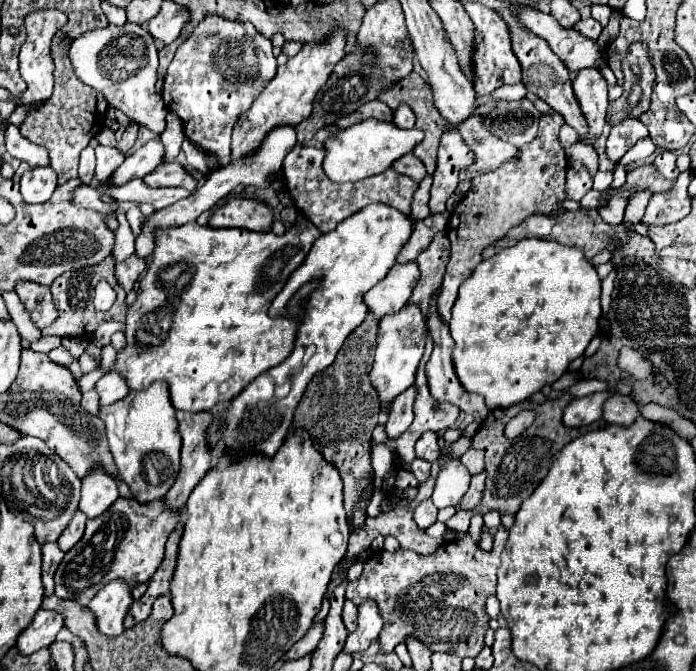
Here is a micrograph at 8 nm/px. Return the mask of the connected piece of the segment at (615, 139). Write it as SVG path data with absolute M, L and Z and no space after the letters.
M626 118L620 124L616 124L610 130L610 136L606 140L606 156L618 164L620 158L642 138L646 138L646 126L642 126L640 120L634 118Z

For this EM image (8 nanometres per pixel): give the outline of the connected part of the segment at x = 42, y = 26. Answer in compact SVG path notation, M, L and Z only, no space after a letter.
M38 10L34 14L30 14L26 18L26 30L28 30L28 38L19 52L19 71L22 72L22 78L28 84L28 90L22 94L22 102L26 104L36 104L36 100L46 100L52 96L52 86L54 86L54 60L52 60L52 52L50 52L50 44L52 38L58 34L58 30L68 22L66 14L60 10Z

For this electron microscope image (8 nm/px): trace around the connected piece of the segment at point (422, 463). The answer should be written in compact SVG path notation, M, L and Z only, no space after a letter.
M416 458L416 460L412 460L410 466L412 466L412 474L416 476L416 480L418 480L420 484L430 478L430 462Z

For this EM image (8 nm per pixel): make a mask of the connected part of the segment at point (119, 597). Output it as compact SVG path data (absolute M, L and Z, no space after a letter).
M112 582L110 586L104 586L86 606L94 614L94 622L98 630L108 636L120 636L122 634L122 620L126 616L126 610L132 604L132 594L126 590L124 582Z

